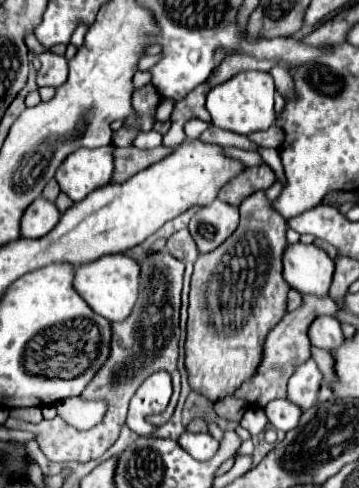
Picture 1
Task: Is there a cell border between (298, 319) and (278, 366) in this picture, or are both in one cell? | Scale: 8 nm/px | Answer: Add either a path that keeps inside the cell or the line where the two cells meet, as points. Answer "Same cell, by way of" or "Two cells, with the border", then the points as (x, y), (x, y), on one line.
Same cell, by way of (284, 340)

